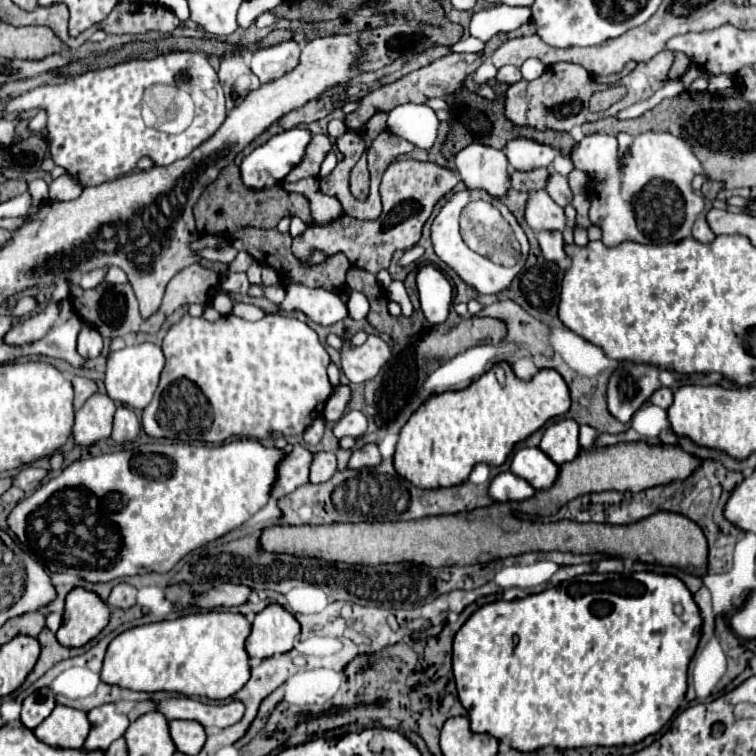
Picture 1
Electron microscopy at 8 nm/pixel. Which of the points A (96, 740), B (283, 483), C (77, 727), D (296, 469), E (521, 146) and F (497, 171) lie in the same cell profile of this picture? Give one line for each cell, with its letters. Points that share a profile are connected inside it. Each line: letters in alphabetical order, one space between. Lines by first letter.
A
B D
C
E
F

